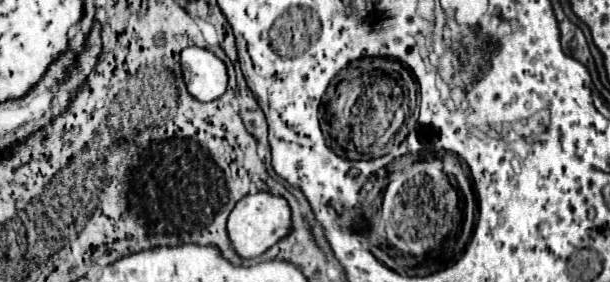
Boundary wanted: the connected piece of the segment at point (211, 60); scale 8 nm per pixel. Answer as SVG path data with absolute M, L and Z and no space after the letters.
M189 46L179 54L187 92L199 102L219 98L227 88L225 64L205 48Z

